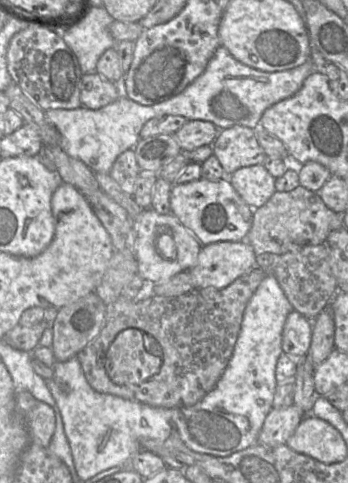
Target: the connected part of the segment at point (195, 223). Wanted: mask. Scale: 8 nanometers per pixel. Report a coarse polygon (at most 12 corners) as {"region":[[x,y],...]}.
{"region":[[228,177],[174,183],[170,210],[201,245],[246,240],[254,209]]}

